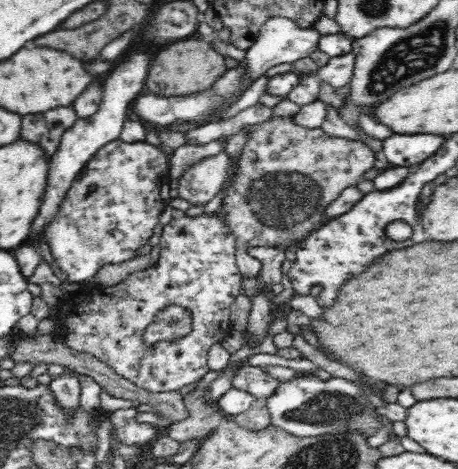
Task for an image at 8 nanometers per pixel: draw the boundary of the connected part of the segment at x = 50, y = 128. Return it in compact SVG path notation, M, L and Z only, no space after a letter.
M72 105L55 107L42 114L24 115L22 116L20 138L38 142L40 146L44 147L46 154L52 156L58 151L64 132L70 129L78 118Z

